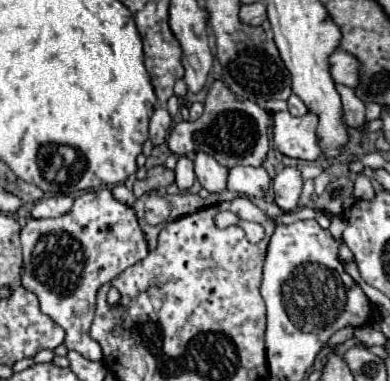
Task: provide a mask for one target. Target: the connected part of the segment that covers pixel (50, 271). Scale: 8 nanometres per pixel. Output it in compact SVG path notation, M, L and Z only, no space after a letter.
M107 187L99 191L87 191L81 197L77 197L69 213L63 213L61 217L29 219L27 225L21 229L21 245L23 245L23 287L39 297L43 313L49 315L55 323L59 323L65 329L67 349L73 349L91 361L103 359L101 345L89 335L93 315L95 315L97 289L103 283L109 283L127 267L145 259L149 253L135 211L129 205L117 201L111 189Z

